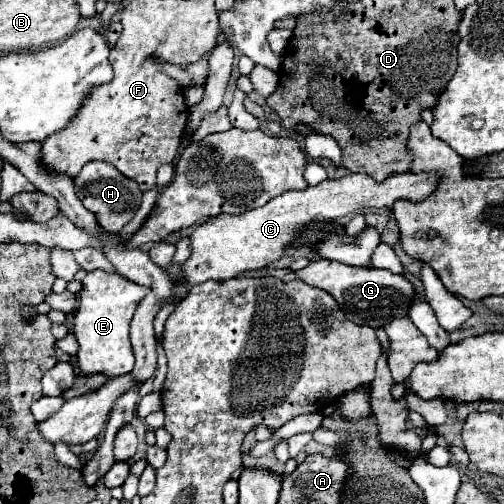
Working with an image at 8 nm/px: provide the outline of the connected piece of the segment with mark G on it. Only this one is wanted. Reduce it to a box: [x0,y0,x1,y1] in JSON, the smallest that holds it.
[285,259,413,327]

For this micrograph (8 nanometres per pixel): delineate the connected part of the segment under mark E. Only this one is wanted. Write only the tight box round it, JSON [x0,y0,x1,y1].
[73,271,149,379]

